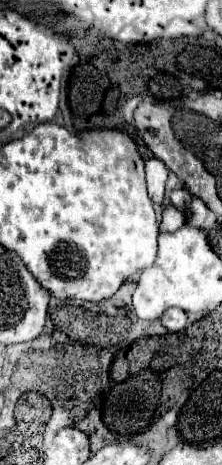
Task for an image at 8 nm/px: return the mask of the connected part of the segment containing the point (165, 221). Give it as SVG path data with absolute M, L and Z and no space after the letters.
M168 205L164 209L164 217L162 217L162 223L160 223L160 233L174 233L182 225L184 225L184 213L180 213L178 209Z

